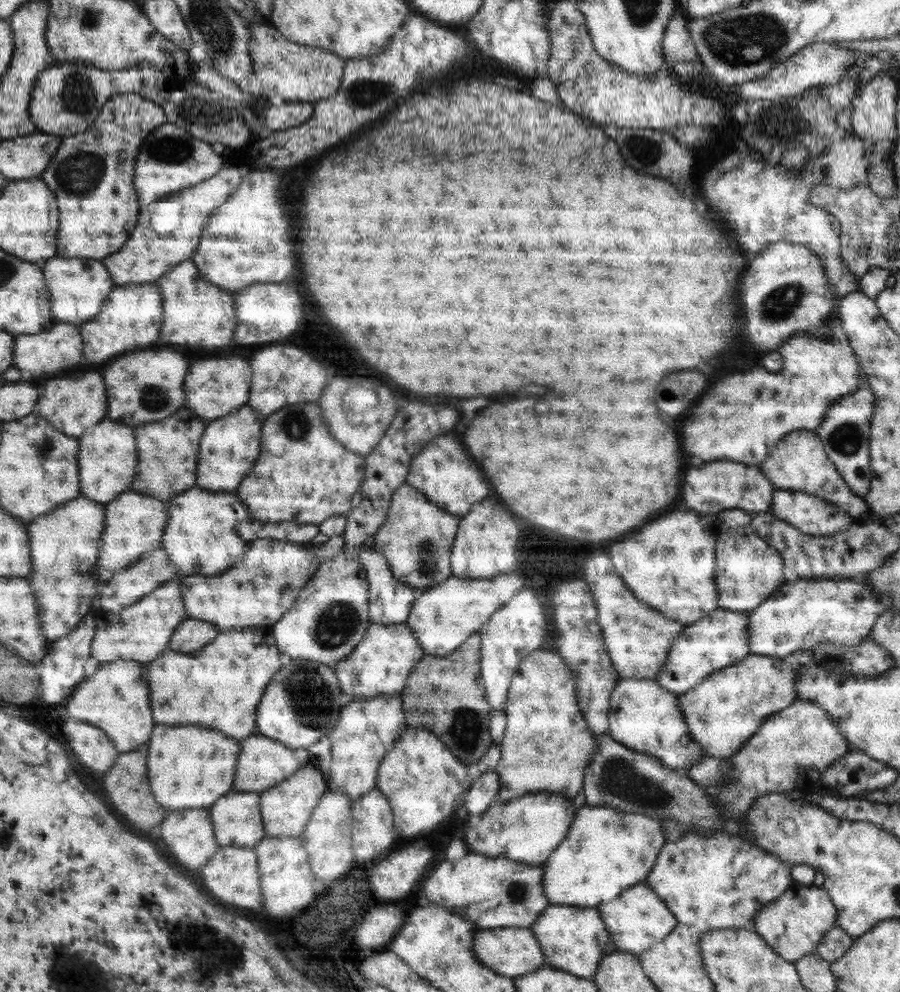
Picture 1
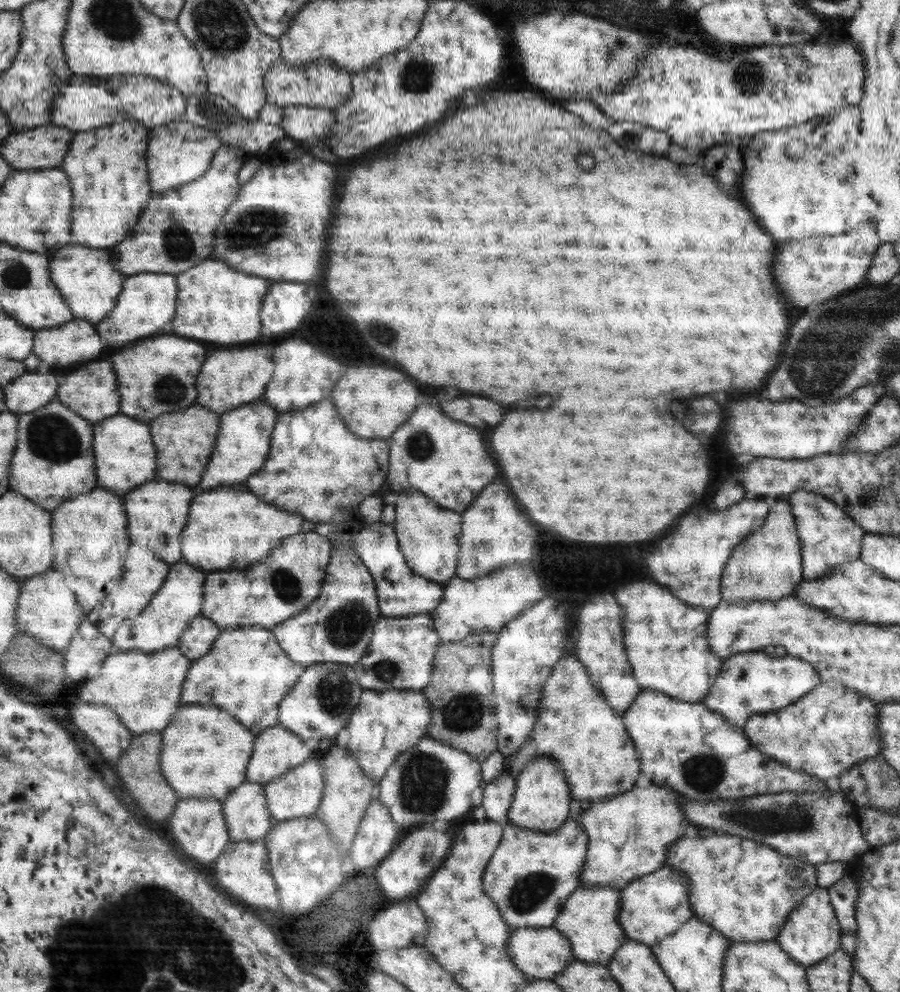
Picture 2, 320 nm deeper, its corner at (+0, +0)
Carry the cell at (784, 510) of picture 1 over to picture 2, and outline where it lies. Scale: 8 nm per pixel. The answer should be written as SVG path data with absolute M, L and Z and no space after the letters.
M806 490L792 492L787 496L787 502L800 542L802 580L821 578L834 566L858 559L863 529L836 504Z

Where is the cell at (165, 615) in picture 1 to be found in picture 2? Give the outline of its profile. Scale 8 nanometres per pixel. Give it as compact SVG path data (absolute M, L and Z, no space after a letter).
M183 560L174 562L170 566L165 580L145 605L141 611L141 616L133 618L133 620L121 620L117 624L119 628L115 627L110 633L110 642L114 646L114 651L135 649L153 652L175 647L184 628L189 624L189 620L200 614L203 574L198 568L193 568Z

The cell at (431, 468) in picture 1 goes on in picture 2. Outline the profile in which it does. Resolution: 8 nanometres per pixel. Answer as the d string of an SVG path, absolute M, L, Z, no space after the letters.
M423 398L405 424L384 441L389 450L386 482L391 493L413 489L441 508L459 514L465 510L459 492L467 488L467 492L473 494L471 498L475 498L497 472L481 434L471 426L447 418L435 398Z

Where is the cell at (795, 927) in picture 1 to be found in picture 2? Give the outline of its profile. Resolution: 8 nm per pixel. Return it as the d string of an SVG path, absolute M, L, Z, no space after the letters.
M817 887L789 912L775 942L791 960L804 968L835 952L840 945L840 928L825 888Z

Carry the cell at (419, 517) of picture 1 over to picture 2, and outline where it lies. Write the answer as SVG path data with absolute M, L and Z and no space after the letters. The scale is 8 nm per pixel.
M407 489L397 494L392 527L397 546L407 566L424 579L445 583L455 575L458 557L458 538L461 517L459 513L441 508L416 490Z

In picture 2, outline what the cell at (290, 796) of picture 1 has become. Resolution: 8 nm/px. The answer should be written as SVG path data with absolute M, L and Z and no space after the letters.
M310 756L294 769L263 785L266 807L274 822L315 814L322 797L322 772L321 760Z

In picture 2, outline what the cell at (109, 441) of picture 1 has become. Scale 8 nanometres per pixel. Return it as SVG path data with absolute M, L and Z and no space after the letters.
M118 413L92 425L96 486L105 492L122 497L145 481L151 481L155 472L155 451L145 423L131 420Z

